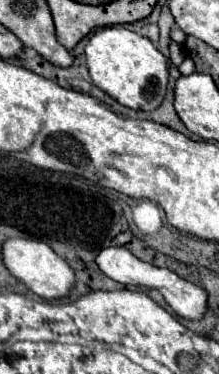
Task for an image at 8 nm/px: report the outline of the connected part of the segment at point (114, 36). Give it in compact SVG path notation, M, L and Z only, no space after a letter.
M123 25L99 28L91 34L89 43L85 45L85 57L93 85L121 105L141 111L153 111L161 105L169 81L169 63L167 57L147 37L125 29Z

